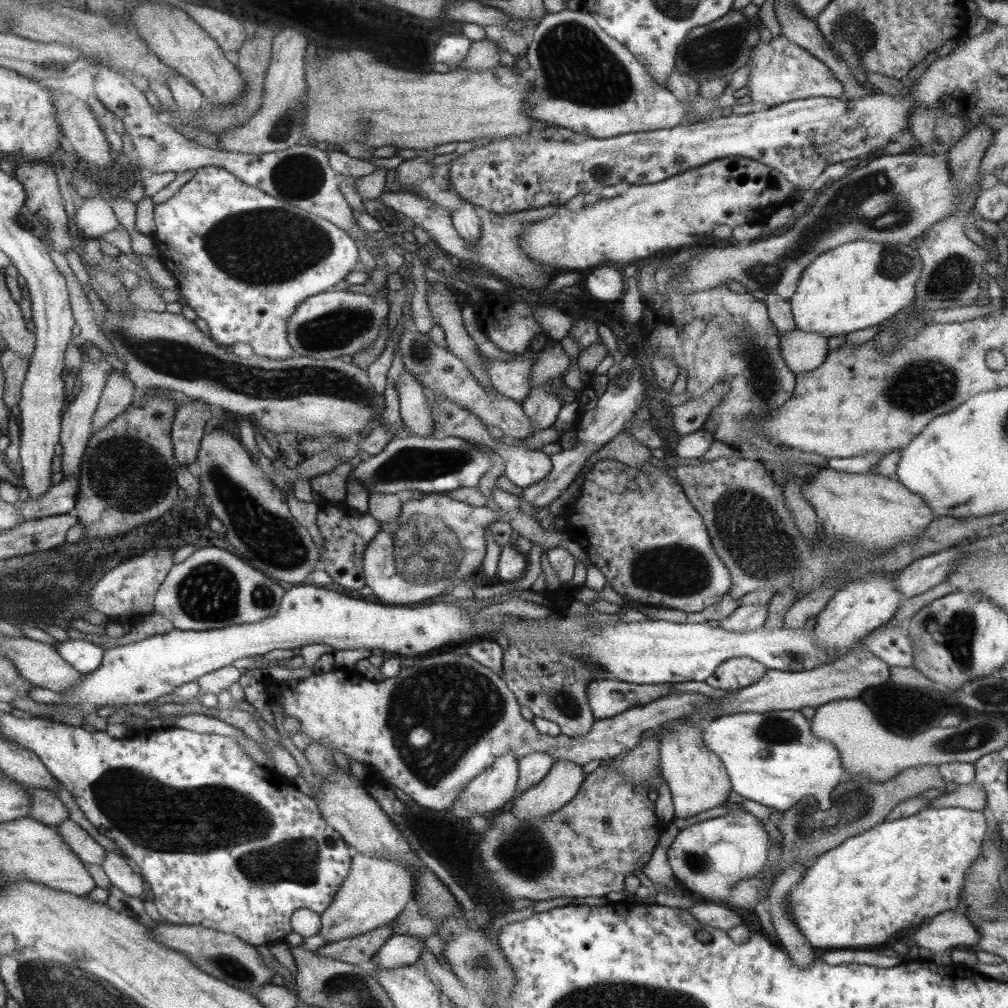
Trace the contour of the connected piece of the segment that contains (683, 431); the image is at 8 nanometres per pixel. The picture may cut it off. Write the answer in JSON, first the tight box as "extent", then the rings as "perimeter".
{"extent":[672,384,728,436],"perimeter":[[[718,384],[702,397],[690,399],[680,406],[672,406],[672,422],[680,436],[688,435],[704,428],[712,408],[728,393],[726,384]]]}

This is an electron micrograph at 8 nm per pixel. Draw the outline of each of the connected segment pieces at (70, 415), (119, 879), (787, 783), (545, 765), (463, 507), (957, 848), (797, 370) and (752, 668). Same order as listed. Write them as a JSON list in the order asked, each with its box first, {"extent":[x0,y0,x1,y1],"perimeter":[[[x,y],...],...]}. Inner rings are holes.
[{"extent":[60,357,114,478],"perimeter":[[[101,357],[98,362],[83,360],[82,365],[79,374],[75,376],[75,379],[80,378],[80,381],[74,381],[71,398],[62,417],[60,443],[64,451],[60,456],[62,462],[62,471],[60,472],[63,473],[64,478],[72,475],[72,473],[74,475],[79,474],[79,467],[82,464],[86,446],[89,444],[89,439],[93,434],[92,417],[96,413],[107,379],[114,370],[112,364],[106,361],[104,357]]]},{"extent":[102,852,145,900],"perimeter":[[[107,852],[102,866],[113,886],[128,896],[138,896],[144,900],[145,880],[136,874],[120,855],[115,854],[115,852]]]},{"extent":[702,710,851,812],"perimeter":[[[779,710],[723,714],[704,725],[702,739],[710,751],[720,755],[734,792],[770,808],[776,808],[777,812],[788,810],[792,804],[800,802],[804,796],[815,796],[820,810],[828,810],[832,806],[830,799],[832,790],[843,780],[851,778],[842,765],[840,751],[836,750],[832,742],[818,739],[812,734],[810,720],[805,718],[800,711]]]},{"extent":[516,751,556,794],"perimeter":[[[534,751],[522,757],[518,762],[518,782],[516,790],[518,794],[527,791],[538,784],[550,772],[556,759],[544,751]]]},{"extent":[364,493,508,605],"perimeter":[[[429,493],[429,496],[419,500],[410,498],[396,520],[382,522],[382,528],[368,542],[368,548],[364,548],[366,584],[372,588],[380,602],[390,605],[412,604],[428,600],[432,596],[440,596],[456,583],[466,577],[474,577],[480,571],[487,553],[486,526],[502,520],[508,518],[501,509],[499,512],[492,512],[485,506],[470,506],[445,496],[445,493]]]},{"extent":[786,807,988,948],"perimeter":[[[928,807],[920,810],[914,816],[907,816],[891,821],[883,820],[869,831],[847,838],[837,848],[827,850],[826,853],[809,863],[805,876],[802,878],[800,884],[792,890],[788,902],[786,902],[787,908],[791,912],[795,924],[806,935],[808,943],[813,945],[814,948],[860,948],[860,946],[882,944],[892,934],[896,934],[896,932],[900,932],[904,928],[917,927],[918,925],[922,926],[924,918],[934,919],[939,913],[960,909],[961,889],[964,885],[966,872],[973,866],[976,858],[981,854],[987,829],[988,826],[986,825],[982,811],[968,810],[960,807]]]},{"extent":[779,329,828,375],"perimeter":[[[800,329],[779,332],[780,353],[796,375],[819,368],[828,356],[828,337]]]},{"extent":[705,656,767,691],"perimeter":[[[738,656],[717,666],[715,674],[705,681],[716,688],[736,691],[758,682],[767,670],[764,664],[754,658]]]}]

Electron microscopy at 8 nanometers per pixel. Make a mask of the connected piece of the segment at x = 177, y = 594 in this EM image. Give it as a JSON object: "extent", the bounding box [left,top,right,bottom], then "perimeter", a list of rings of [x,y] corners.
{"extent":[154,548,285,630],"perimeter":[[[198,548],[188,559],[173,564],[154,597],[154,612],[162,614],[180,630],[214,630],[248,624],[272,616],[285,589],[264,572],[250,566],[233,549]]]}

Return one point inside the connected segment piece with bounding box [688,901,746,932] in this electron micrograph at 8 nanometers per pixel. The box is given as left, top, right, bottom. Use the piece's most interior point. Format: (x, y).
(715, 914)

